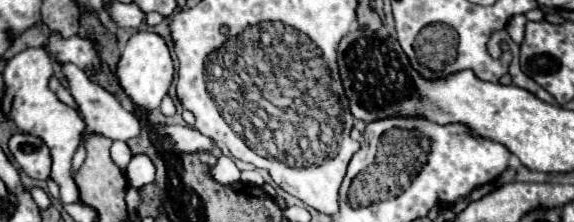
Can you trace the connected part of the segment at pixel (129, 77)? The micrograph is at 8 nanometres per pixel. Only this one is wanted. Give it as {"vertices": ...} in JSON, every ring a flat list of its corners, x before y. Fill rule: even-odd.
{"vertices":[[137,31,129,37,117,65,117,77,119,83,123,85,123,91,133,99,135,105,147,111,157,109,161,99,167,95,169,85,173,83,173,73,175,73,175,65,169,47,161,35,151,31]]}

